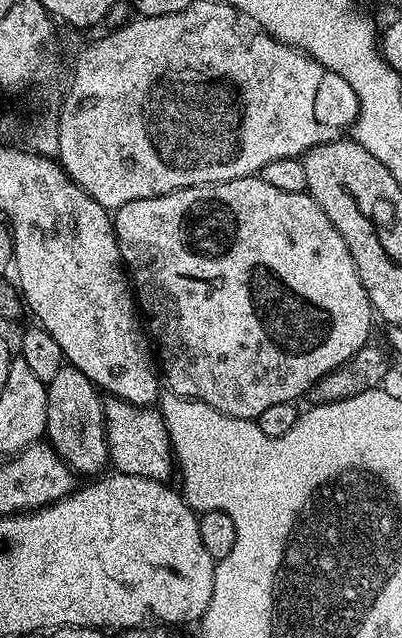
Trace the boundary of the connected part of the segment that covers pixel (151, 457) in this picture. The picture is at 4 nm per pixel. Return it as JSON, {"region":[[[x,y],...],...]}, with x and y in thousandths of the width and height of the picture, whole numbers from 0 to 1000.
{"region":[[[269,622],[256,632],[256,650],[266,660],[266,716],[274,729],[294,741],[378,749],[393,755],[415,755],[423,751],[423,743],[428,748],[430,713],[425,691],[420,690],[420,677],[405,663],[405,650],[396,647],[393,641],[333,636],[299,624]]]}

